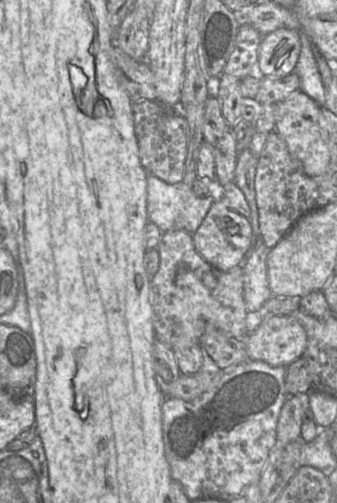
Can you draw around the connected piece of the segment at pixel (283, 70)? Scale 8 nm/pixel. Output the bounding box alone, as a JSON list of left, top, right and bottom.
[258,28,301,77]

